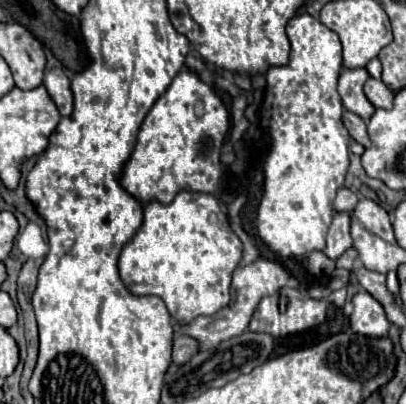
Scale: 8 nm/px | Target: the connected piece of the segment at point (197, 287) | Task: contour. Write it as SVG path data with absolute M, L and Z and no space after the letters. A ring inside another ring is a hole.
M180 192L172 204L164 206L160 202L150 202L146 208L144 208L144 222L140 226L140 230L126 242L126 246L122 248L122 254L120 254L120 260L118 260L118 270L120 270L120 278L126 286L128 292L132 292L134 296L158 296L164 300L170 316L174 318L174 322L178 324L186 324L186 322L192 322L196 320L198 316L212 316L216 314L218 310L222 310L226 306L226 302L230 302L230 278L232 278L232 272L238 268L242 260L242 242L240 238L232 232L230 224L228 224L228 218L226 214L220 210L220 204L218 200L212 196L212 194L198 194L198 192Z

